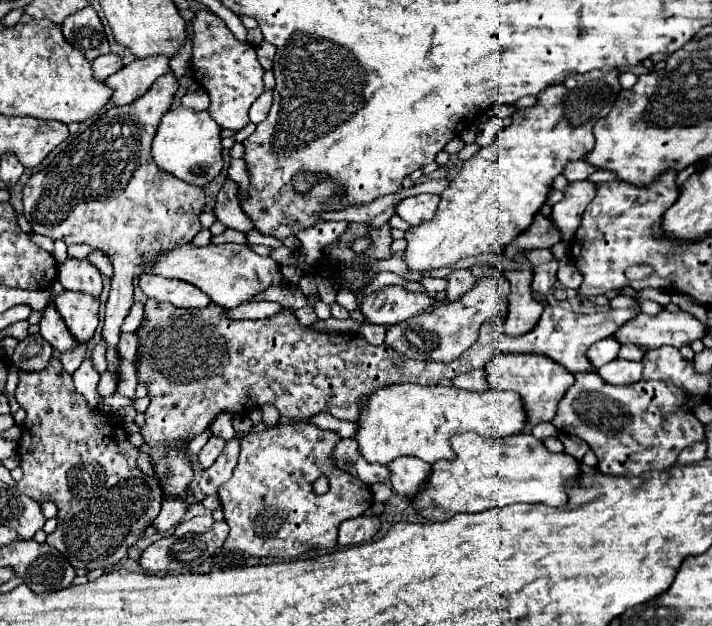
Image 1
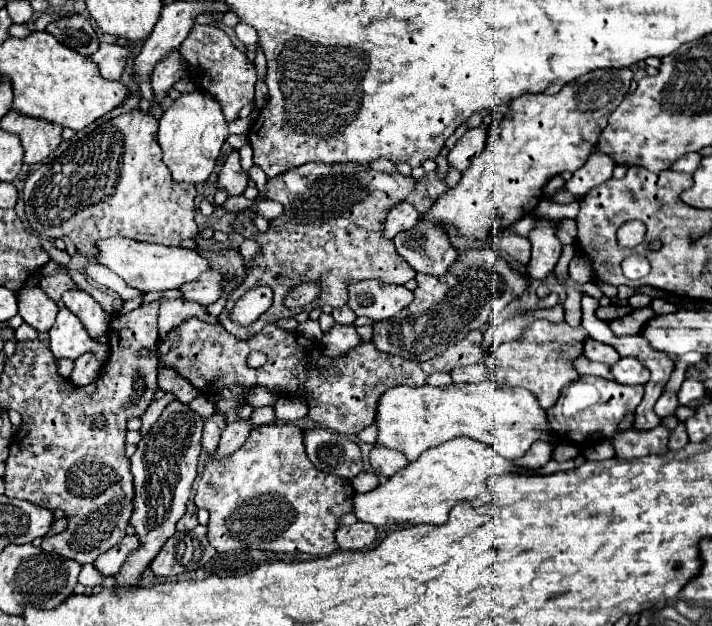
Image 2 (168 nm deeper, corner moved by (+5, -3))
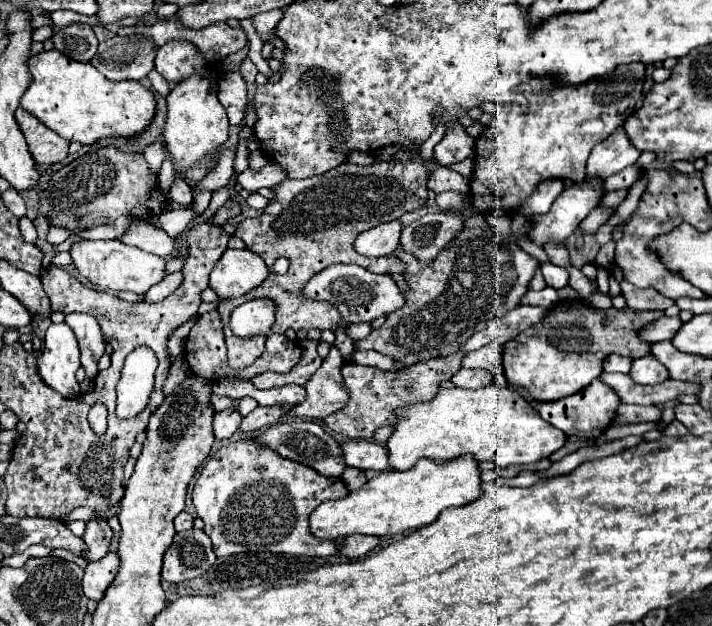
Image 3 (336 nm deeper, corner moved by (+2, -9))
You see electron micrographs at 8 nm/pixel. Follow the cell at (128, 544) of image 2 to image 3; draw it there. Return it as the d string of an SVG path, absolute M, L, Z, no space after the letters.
M117 551L107 553L101 561L89 563L87 569L85 569L85 577L83 577L83 593L89 599L99 601L105 595L105 589L113 583L117 569L119 569Z

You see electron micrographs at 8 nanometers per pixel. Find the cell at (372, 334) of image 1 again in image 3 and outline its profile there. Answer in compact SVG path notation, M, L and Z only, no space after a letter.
M353 323L353 325L347 329L347 333L349 333L349 337L351 337L353 341L359 341L359 339L365 339L365 337L371 333L371 327L369 327L369 323Z

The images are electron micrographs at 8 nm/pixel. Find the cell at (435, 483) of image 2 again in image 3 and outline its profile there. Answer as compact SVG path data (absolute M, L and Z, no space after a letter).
M459 457L457 461L449 461L449 465L421 459L413 469L379 473L345 499L321 503L309 517L311 533L321 539L337 539L353 533L377 537L405 533L433 523L447 507L475 501L481 493L481 469L479 461L473 461L473 457Z

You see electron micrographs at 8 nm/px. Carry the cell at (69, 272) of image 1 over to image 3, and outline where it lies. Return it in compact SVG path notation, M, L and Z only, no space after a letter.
M69 313L65 317L65 323L73 329L79 349L81 349L81 365L87 373L87 379L95 379L97 375L97 363L105 351L105 339L101 333L101 327L97 325L97 319L87 313Z

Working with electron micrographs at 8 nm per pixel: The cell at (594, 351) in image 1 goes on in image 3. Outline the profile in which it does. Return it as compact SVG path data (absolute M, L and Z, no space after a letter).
M609 355L603 361L603 369L605 371L619 371L619 373L629 373L631 369L631 359L629 357L621 357L621 355Z

